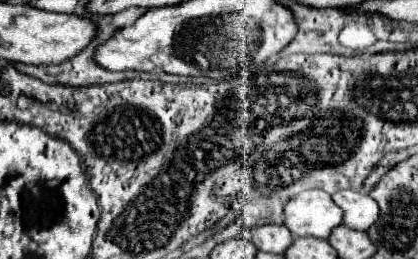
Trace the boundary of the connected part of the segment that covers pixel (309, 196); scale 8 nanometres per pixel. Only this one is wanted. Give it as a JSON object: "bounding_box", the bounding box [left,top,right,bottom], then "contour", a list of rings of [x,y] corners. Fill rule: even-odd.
{"bounding_box":[285,189,343,239],"contour":[[[321,189],[303,191],[285,203],[285,227],[293,235],[309,235],[327,239],[341,225],[343,211],[333,203],[331,195]],[[329,231],[329,233],[319,233]]]}

